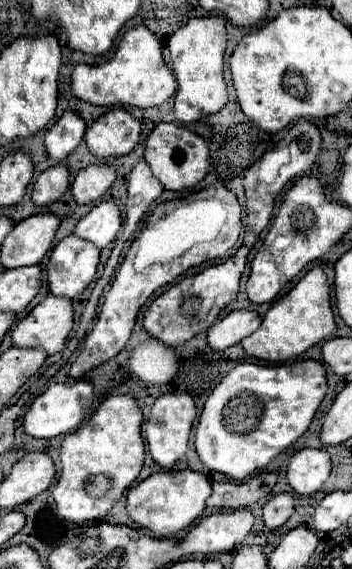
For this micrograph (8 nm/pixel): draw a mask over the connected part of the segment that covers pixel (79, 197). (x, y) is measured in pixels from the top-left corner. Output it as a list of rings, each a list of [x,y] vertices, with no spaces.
[[[91,164],[77,172],[71,192],[79,204],[101,200],[101,196],[111,188],[115,182],[115,166],[111,164]]]

